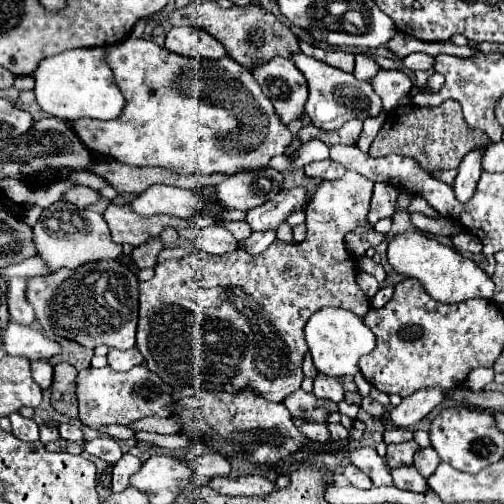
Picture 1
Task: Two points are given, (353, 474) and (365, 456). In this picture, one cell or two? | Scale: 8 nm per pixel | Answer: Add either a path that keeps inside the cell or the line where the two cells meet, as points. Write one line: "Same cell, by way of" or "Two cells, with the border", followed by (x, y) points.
Two cells, with the border (350, 464), (359, 467), (360, 471), (363, 471), (368, 477), (370, 477), (370, 479), (374, 482), (375, 486)

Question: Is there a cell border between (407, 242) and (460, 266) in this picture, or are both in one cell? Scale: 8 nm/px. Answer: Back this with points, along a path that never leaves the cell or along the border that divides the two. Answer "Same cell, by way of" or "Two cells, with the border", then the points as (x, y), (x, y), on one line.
Same cell, by way of (433, 249)

